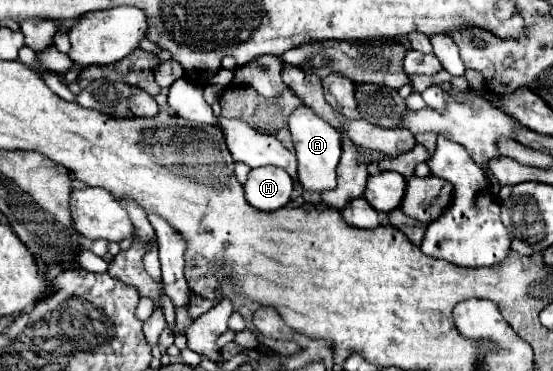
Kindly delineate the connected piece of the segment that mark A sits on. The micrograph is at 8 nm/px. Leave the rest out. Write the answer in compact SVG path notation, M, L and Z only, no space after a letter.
M299 104L289 116L289 132L295 144L295 154L299 160L299 182L309 192L327 192L335 188L335 168L341 158L341 134L337 128L331 128L321 116L315 116L313 108L307 104Z

